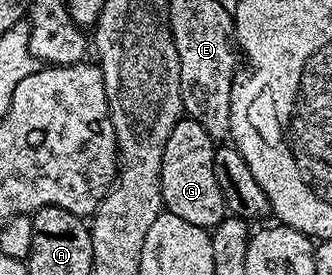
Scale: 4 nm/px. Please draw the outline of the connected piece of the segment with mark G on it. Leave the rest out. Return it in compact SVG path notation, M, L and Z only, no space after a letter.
M187 115L175 123L171 135L167 135L167 147L163 147L161 164L161 203L164 212L177 215L184 222L193 223L199 228L212 231L227 216L223 191L219 191L219 179L215 179L215 155L217 149L211 135L203 131L198 121L192 121Z

